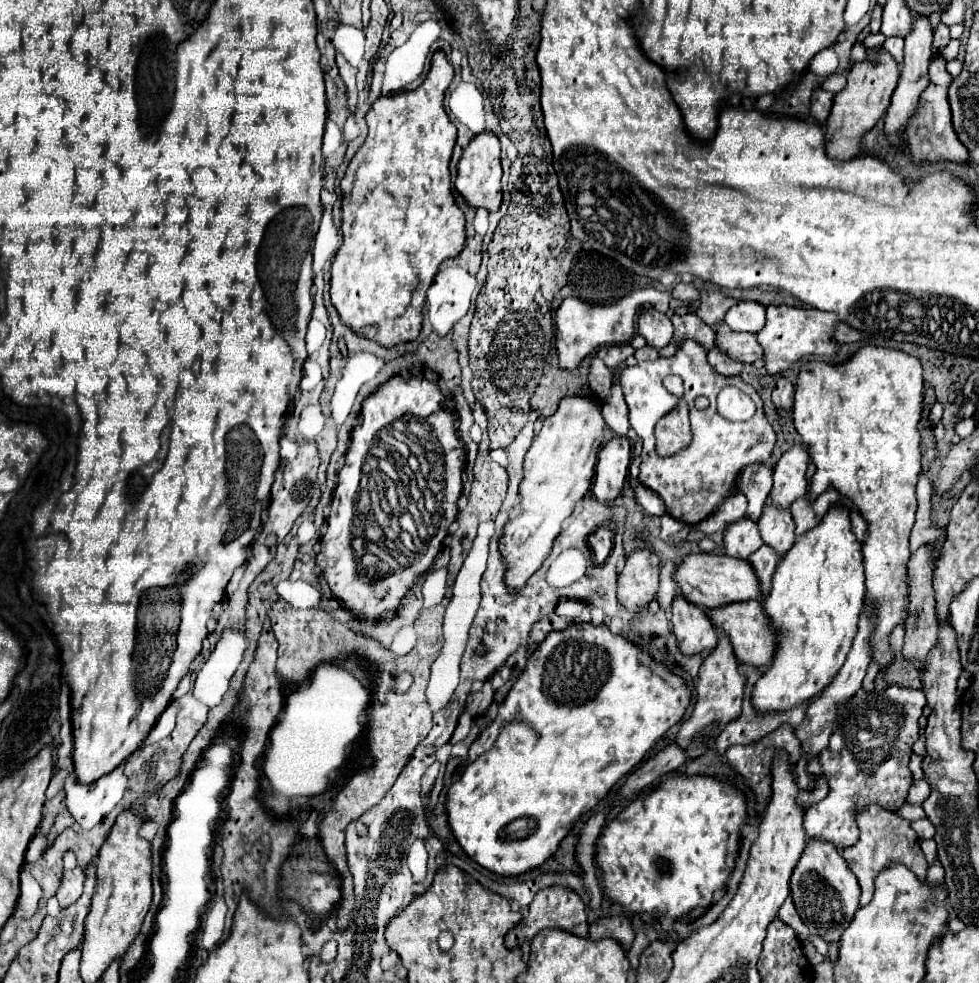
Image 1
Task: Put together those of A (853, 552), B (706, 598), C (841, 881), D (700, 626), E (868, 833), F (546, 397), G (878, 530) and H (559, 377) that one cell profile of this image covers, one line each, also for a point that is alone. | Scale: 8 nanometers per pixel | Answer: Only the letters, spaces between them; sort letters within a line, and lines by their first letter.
A
B
C
D
E
F H
G

